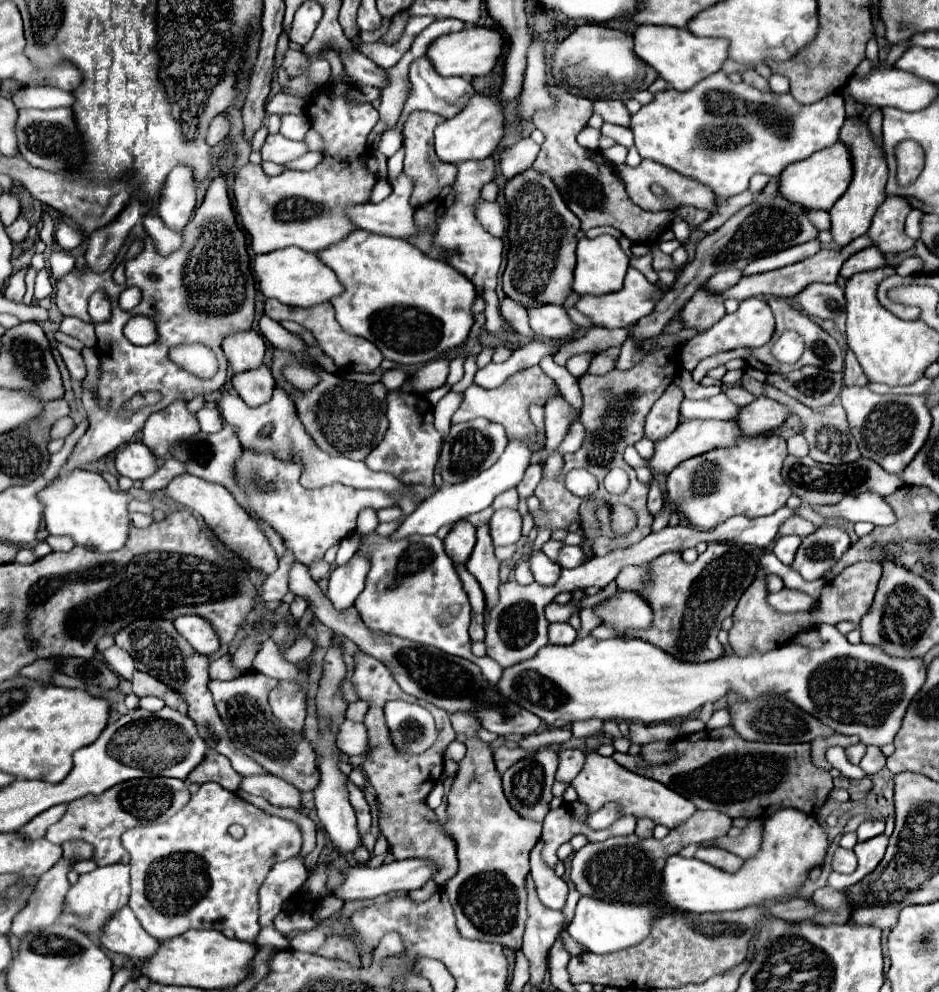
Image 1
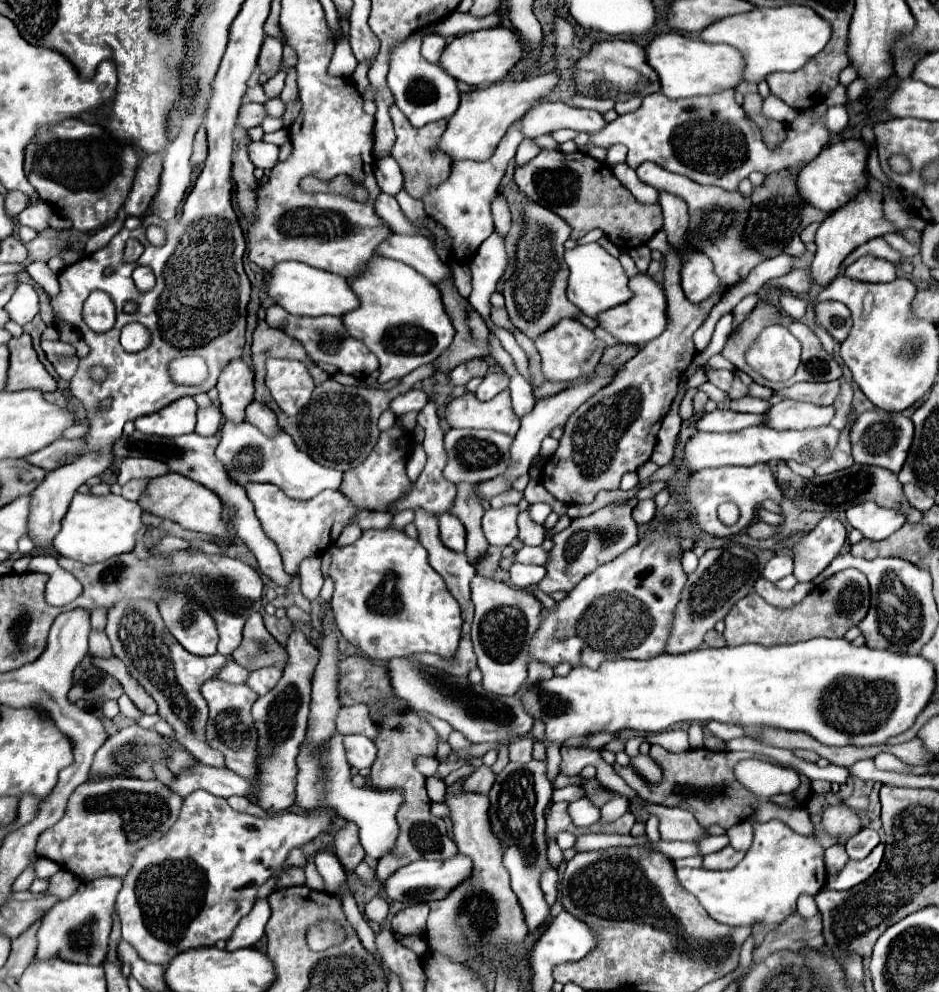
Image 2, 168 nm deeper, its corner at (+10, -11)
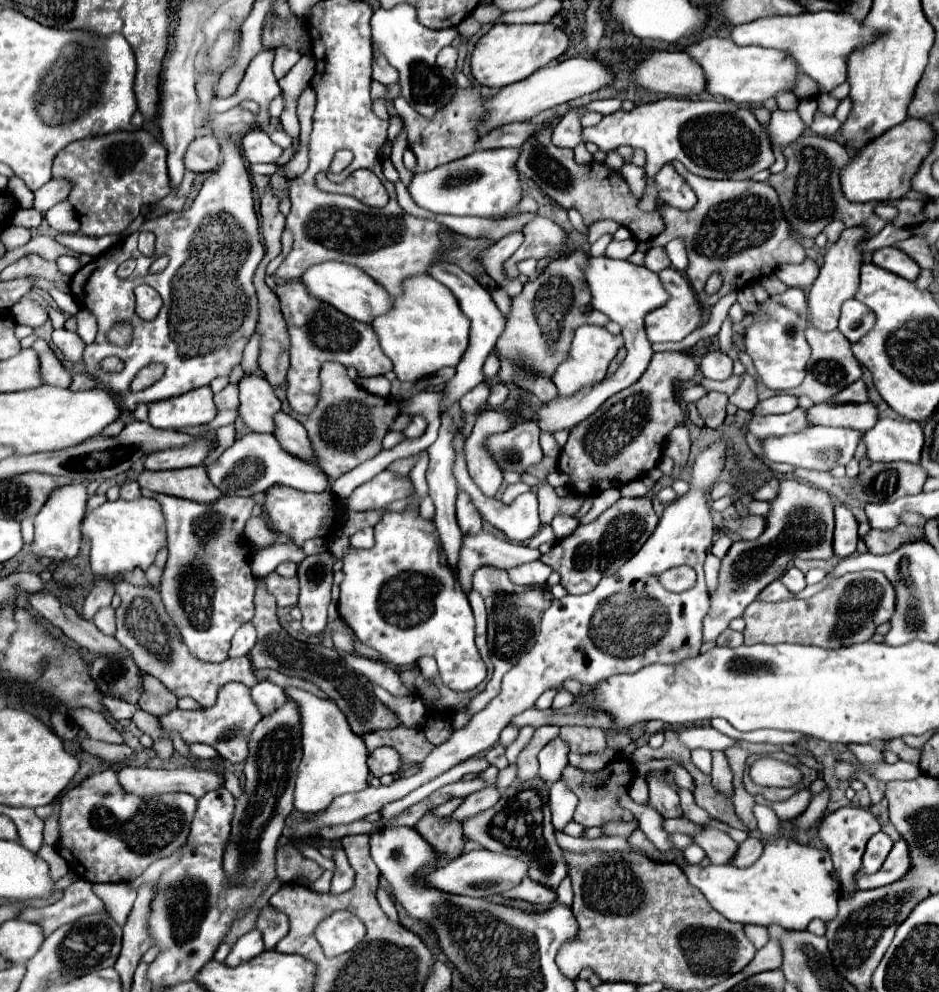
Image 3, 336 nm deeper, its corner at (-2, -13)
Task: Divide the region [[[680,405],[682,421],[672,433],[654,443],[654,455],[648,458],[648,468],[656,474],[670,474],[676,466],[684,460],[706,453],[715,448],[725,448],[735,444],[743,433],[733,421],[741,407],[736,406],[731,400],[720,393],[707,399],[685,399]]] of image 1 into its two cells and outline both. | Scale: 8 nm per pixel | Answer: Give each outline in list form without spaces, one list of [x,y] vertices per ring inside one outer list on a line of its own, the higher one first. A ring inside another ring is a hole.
[[[720,393],[707,399],[685,399],[680,405],[682,419],[714,419],[733,421],[741,407],[736,406],[731,400]]]
[[[682,419],[677,428],[668,436],[654,443],[654,455],[648,458],[648,468],[656,474],[670,474],[676,466],[684,460],[706,453],[715,448],[725,448],[735,444],[743,433],[737,428],[734,421],[723,421],[714,419]]]

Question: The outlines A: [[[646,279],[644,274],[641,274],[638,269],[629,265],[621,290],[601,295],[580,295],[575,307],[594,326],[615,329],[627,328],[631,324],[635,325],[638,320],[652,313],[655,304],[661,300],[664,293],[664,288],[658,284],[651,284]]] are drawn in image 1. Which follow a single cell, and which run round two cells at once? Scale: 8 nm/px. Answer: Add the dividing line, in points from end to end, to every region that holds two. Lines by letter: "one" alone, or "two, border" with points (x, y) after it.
A: one

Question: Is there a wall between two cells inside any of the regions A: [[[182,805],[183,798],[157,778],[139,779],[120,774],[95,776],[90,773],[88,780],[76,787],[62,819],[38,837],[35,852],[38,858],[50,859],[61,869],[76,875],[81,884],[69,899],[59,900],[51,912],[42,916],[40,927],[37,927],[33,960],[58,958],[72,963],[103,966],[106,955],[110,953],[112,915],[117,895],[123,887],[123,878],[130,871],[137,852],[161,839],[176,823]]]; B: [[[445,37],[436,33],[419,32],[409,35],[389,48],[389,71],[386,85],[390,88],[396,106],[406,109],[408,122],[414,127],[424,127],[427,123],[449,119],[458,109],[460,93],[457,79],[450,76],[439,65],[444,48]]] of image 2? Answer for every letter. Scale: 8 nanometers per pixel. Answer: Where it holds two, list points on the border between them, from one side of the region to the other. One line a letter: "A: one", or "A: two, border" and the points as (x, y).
A: two, border (122, 878), (119, 876), (103, 876), (96, 877), (91, 881), (81, 882)
B: two, border (428, 32), (422, 38), (420, 53), (430, 62), (438, 64)

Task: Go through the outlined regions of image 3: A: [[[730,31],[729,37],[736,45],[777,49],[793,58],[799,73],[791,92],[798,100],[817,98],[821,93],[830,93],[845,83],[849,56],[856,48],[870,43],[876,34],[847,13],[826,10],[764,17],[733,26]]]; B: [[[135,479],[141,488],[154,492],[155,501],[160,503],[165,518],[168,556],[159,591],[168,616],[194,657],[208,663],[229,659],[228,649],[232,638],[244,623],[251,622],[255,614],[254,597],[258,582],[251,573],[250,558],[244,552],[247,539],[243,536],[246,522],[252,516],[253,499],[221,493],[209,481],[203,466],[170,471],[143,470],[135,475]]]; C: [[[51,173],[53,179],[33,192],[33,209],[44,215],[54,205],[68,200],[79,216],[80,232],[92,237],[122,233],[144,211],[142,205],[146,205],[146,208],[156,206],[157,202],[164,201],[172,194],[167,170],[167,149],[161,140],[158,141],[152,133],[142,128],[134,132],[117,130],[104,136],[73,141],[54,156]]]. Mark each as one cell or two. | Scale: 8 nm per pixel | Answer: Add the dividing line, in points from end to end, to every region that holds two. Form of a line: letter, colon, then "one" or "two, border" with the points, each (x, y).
A: two, border (799, 72), (807, 74), (814, 80), (821, 92)
B: two, border (155, 494), (162, 493), (203, 503), (211, 502), (225, 495)
C: two, border (53, 178), (64, 179), (69, 184), (70, 188), (67, 199)

